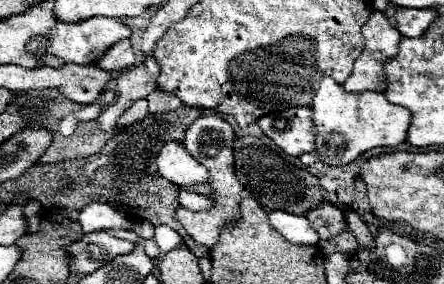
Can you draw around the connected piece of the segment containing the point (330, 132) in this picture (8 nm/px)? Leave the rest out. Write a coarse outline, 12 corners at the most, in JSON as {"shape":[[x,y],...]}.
{"shape":[[324,77],[312,101],[328,165],[406,139],[410,111]]}

